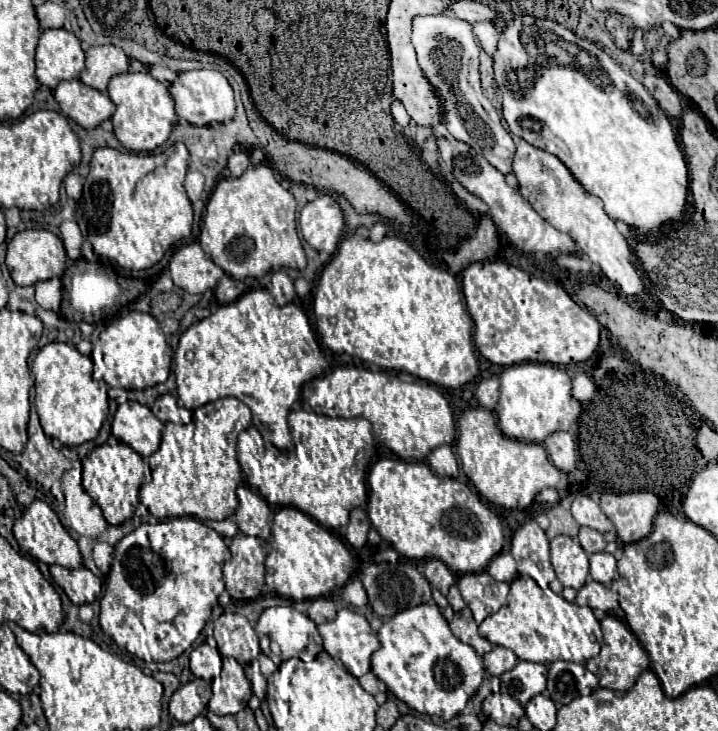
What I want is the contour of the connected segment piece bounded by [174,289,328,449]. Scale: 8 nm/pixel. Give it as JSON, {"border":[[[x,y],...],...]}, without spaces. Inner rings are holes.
{"border":[[[252,289],[240,295],[234,303],[222,305],[214,315],[196,321],[180,335],[178,349],[174,355],[176,367],[176,387],[178,403],[186,409],[196,409],[208,401],[232,395],[244,401],[252,411],[252,425],[278,449],[292,447],[292,435],[288,429],[288,413],[294,401],[300,397],[300,387],[304,381],[324,375],[328,361],[324,359],[316,335],[308,323],[308,317],[300,307],[288,303],[278,307],[268,289]]]}

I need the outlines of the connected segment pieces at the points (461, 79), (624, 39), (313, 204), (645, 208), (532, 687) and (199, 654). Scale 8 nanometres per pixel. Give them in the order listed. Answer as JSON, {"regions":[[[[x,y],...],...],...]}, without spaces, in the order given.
{"regions":[[[[416,15],[416,19],[412,21],[412,45],[416,49],[424,77],[428,79],[428,83],[432,83],[436,97],[442,103],[440,113],[446,129],[452,133],[452,137],[468,143],[500,173],[508,175],[512,171],[510,165],[516,145],[510,133],[504,129],[500,115],[482,93],[478,73],[480,49],[472,27],[452,15]]],[[[610,11],[606,17],[606,27],[616,39],[616,45],[620,49],[630,49],[630,39],[628,39],[628,25],[624,21],[624,15],[616,15],[616,11]]],[[[324,193],[306,203],[300,213],[300,229],[312,249],[334,253],[344,229],[344,213],[336,199]]],[[[516,15],[506,27],[504,31],[500,33],[500,39],[498,39],[498,47],[496,47],[496,53],[492,55],[494,59],[494,79],[496,79],[496,85],[498,85],[498,91],[502,95],[502,115],[504,115],[504,121],[508,125],[508,131],[524,141],[528,141],[530,145],[538,147],[538,149],[544,149],[552,155],[556,155],[570,171],[572,175],[578,179],[578,183],[592,195],[600,197],[602,203],[604,203],[604,209],[606,213],[612,217],[612,219],[620,219],[624,221],[626,225],[634,227],[636,231],[640,231],[642,235],[650,235],[650,233],[656,233],[660,231],[660,227],[664,227],[664,223],[668,221],[678,221],[684,217],[684,209],[686,209],[686,191],[688,191],[688,167],[686,167],[686,161],[684,161],[684,155],[680,151],[680,145],[676,143],[676,135],[674,135],[674,129],[666,117],[666,113],[658,107],[656,99],[646,91],[646,87],[634,79],[630,75],[628,69],[624,69],[616,59],[612,59],[604,49],[600,49],[596,43],[588,41],[588,39],[582,39],[578,37],[576,33],[572,33],[568,27],[562,27],[558,25],[554,19],[548,19],[548,17],[534,17],[534,15]]],[[[518,661],[512,671],[506,671],[500,681],[508,689],[508,693],[526,705],[534,695],[542,693],[546,687],[548,667],[532,661]]],[[[202,643],[190,653],[190,669],[196,677],[212,681],[220,675],[222,655],[218,653],[218,649],[212,649],[208,643]]]]}

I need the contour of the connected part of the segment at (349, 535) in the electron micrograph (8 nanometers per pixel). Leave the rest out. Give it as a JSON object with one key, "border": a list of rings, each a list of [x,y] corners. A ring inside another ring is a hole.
{"border":[[[352,509],[350,511],[350,523],[346,529],[346,539],[350,545],[354,545],[356,549],[360,549],[366,539],[368,539],[368,531],[370,531],[370,523],[368,523],[368,515],[364,509]]]}

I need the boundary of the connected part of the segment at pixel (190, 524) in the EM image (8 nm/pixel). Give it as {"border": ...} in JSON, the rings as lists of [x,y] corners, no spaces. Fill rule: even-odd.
{"border":[[[192,517],[144,525],[148,525],[148,539],[154,551],[164,559],[164,579],[160,579],[152,591],[128,587],[124,595],[116,595],[116,583],[124,587],[124,563],[120,563],[120,555],[114,555],[114,563],[106,577],[106,591],[100,601],[100,627],[120,649],[144,661],[170,661],[192,647],[206,625],[212,605],[224,591],[222,565],[230,559],[230,551],[212,527]]]}

